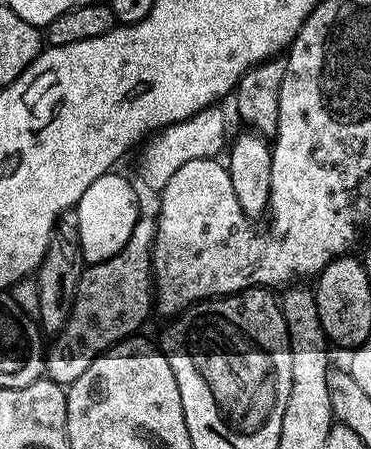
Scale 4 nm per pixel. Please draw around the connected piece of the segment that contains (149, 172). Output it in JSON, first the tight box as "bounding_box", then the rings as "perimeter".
{"bounding_box":[138,106,227,193],"perimeter":[[[210,106],[188,120],[182,120],[161,130],[148,143],[150,145],[145,149],[138,165],[138,175],[146,188],[160,193],[177,168],[195,159],[217,158],[220,155],[218,153],[225,150],[227,143],[220,108]]]}

